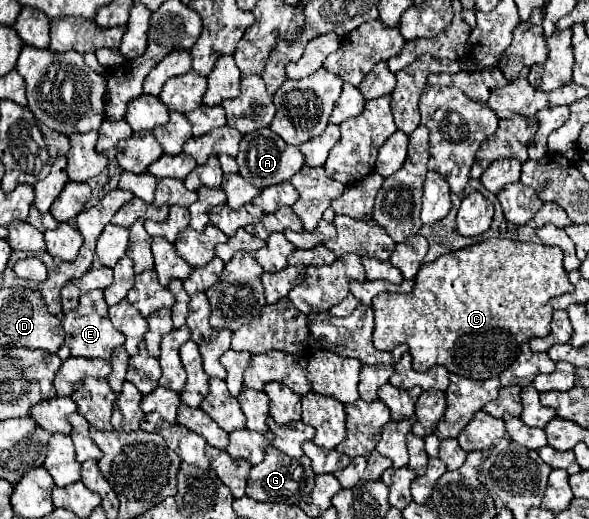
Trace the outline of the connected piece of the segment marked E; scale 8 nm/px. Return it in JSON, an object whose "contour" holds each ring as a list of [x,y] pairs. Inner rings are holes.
{"contour":[[[92,291],[92,293],[86,293],[80,297],[80,305],[76,309],[72,309],[68,313],[68,323],[70,325],[66,329],[66,341],[64,345],[70,347],[72,355],[74,357],[86,357],[86,359],[104,359],[104,361],[110,361],[112,357],[112,351],[120,345],[124,345],[124,335],[120,331],[114,329],[112,321],[108,319],[108,305],[104,301],[104,295],[102,291]]]}

